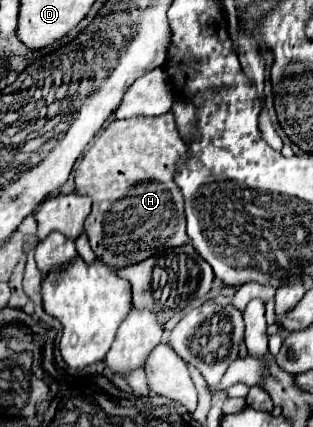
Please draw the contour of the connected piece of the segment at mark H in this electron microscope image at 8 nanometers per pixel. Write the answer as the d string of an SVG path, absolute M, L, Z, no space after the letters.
M172 112L162 116L112 120L110 126L106 126L92 142L76 170L76 190L78 194L92 198L92 212L84 222L84 230L98 260L106 262L110 268L120 268L146 260L156 252L156 248L174 248L188 242L184 200L182 192L178 192L178 186L174 184L174 170L180 156L186 158L186 144L176 130Z

